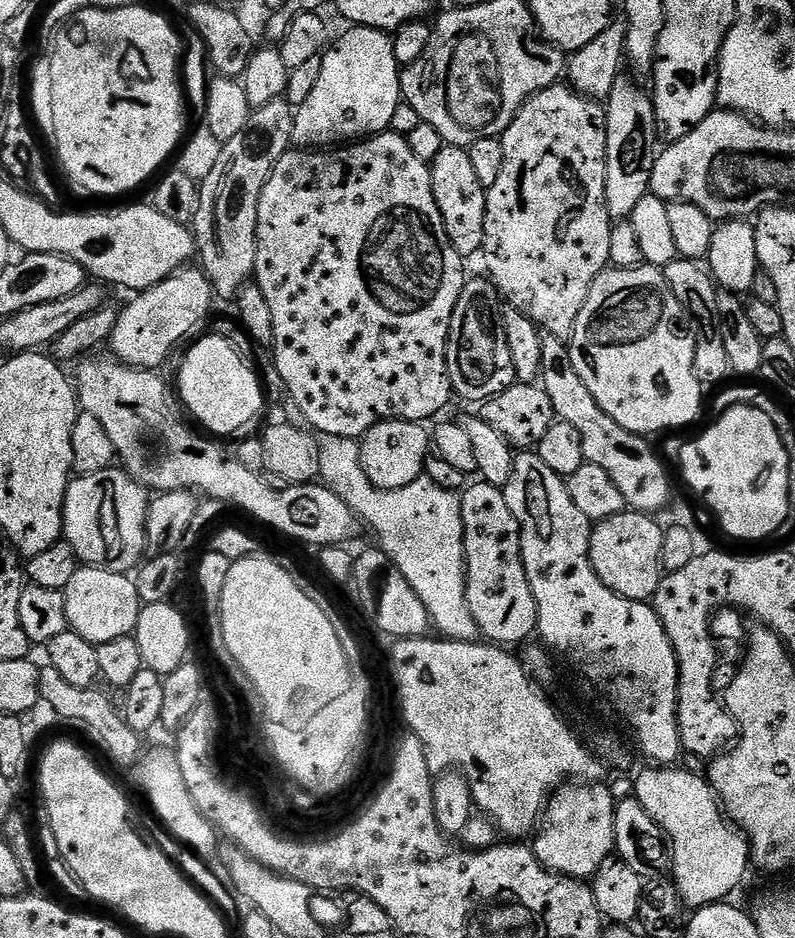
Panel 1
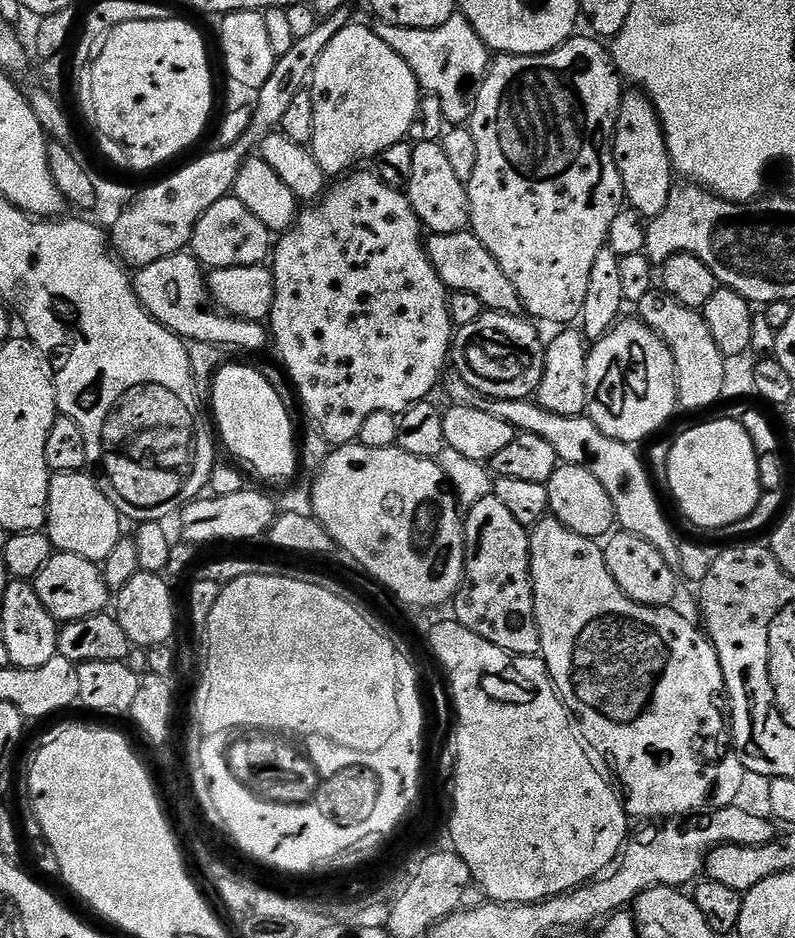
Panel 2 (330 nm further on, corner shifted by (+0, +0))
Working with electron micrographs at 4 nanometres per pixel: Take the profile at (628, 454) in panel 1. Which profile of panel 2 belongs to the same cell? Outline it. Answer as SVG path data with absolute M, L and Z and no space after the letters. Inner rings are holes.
M472 231L429 235L426 247L430 262L438 278L442 278L445 288L452 292L474 294L474 298L482 301L487 311L501 312L511 316L521 315L522 305L518 298L518 290L514 290L510 278L506 278L506 273L503 272L502 266L498 266L494 254L490 254L486 246L482 246L482 242Z

